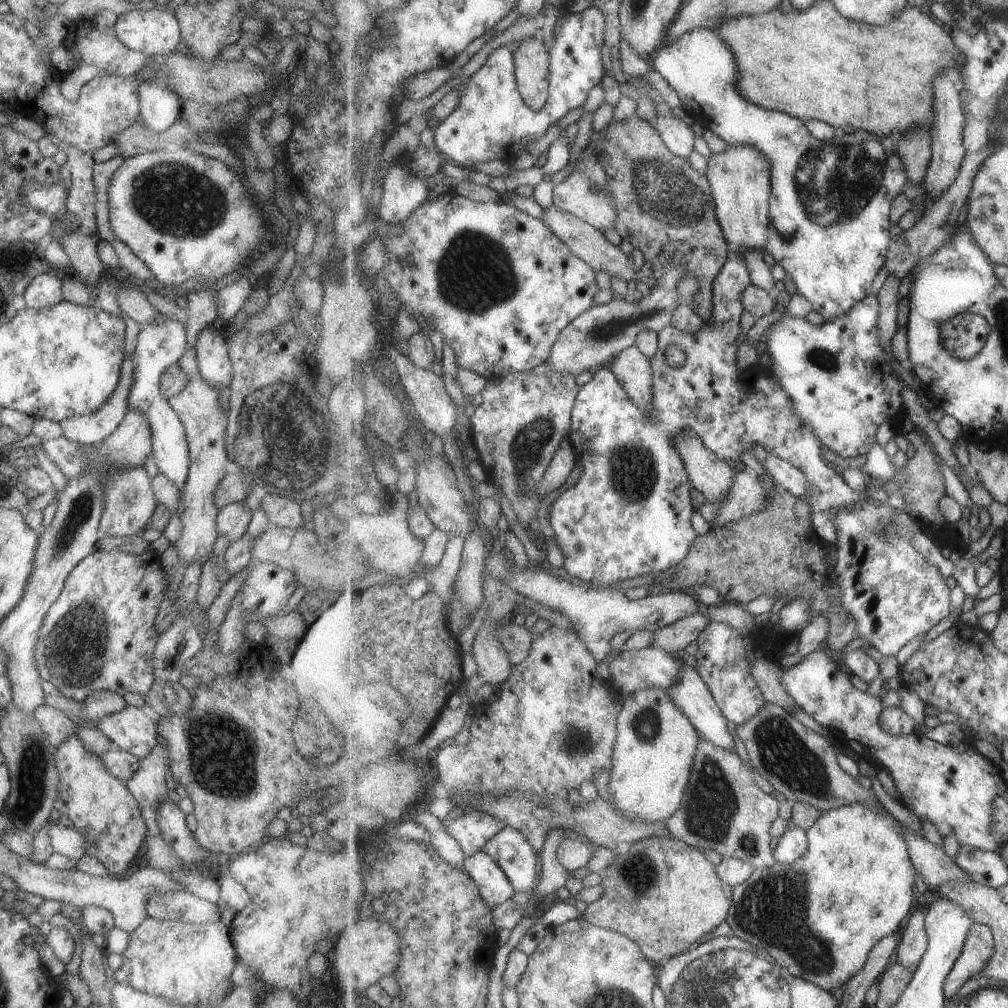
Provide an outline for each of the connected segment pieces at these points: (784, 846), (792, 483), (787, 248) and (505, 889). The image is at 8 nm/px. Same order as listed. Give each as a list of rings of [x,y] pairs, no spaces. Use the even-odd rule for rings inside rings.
[[[793,823],[790,830],[776,841],[776,860],[784,864],[794,864],[806,856],[809,846],[808,831]]]
[[[768,454],[765,464],[772,477],[785,485],[786,490],[809,502],[810,496],[807,490],[809,482],[802,468],[794,466],[789,460],[782,460],[774,454]]]
[[[696,28],[694,32],[684,34],[680,40],[662,45],[649,63],[678,92],[686,111],[701,121],[706,129],[714,130],[732,146],[755,146],[766,154],[772,163],[771,216],[774,219],[766,251],[786,268],[798,292],[809,299],[814,310],[820,312],[828,322],[834,322],[856,308],[856,304],[866,300],[872,294],[874,280],[889,259],[893,240],[890,214],[894,198],[906,194],[913,185],[900,158],[898,137],[883,138],[859,130],[854,134],[847,133],[844,138],[820,140],[814,136],[805,120],[750,102],[738,88],[740,68],[736,54],[718,34],[717,28]],[[792,220],[798,228],[790,238],[788,232]]]
[[[484,850],[476,856],[467,857],[465,870],[478,882],[484,900],[494,909],[516,894],[516,886],[512,884],[505,868]]]

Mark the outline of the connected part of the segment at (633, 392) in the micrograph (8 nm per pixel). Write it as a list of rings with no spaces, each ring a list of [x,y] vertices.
[[[634,344],[630,348],[619,352],[612,362],[611,368],[625,385],[632,400],[644,410],[652,412],[652,400],[654,400],[654,365],[651,359],[642,349]]]

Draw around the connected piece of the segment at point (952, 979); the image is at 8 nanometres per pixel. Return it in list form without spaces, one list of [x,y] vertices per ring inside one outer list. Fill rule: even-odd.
[[[975,922],[970,930],[964,954],[946,980],[947,998],[956,997],[974,974],[984,972],[994,954],[996,954],[994,929],[983,922]]]

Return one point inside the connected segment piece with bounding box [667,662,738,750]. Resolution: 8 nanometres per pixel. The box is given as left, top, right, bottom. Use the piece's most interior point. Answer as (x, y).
(693, 694)

